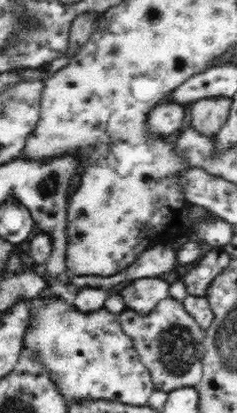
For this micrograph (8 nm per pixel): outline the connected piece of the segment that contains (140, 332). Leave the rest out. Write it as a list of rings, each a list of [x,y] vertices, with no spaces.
[[[168,296],[147,314],[132,310],[118,313],[118,321],[124,333],[132,339],[140,361],[149,369],[156,390],[170,392],[183,386],[194,388],[203,376],[205,330],[185,310],[183,303]]]

